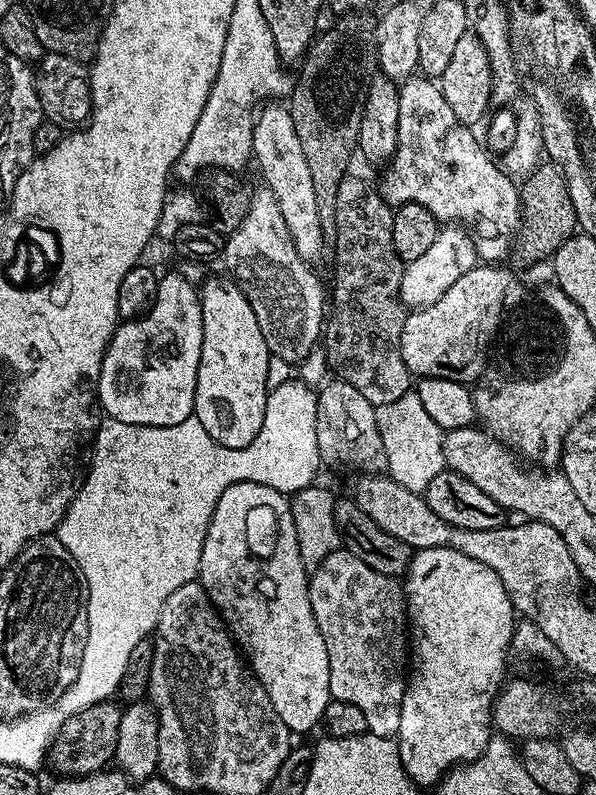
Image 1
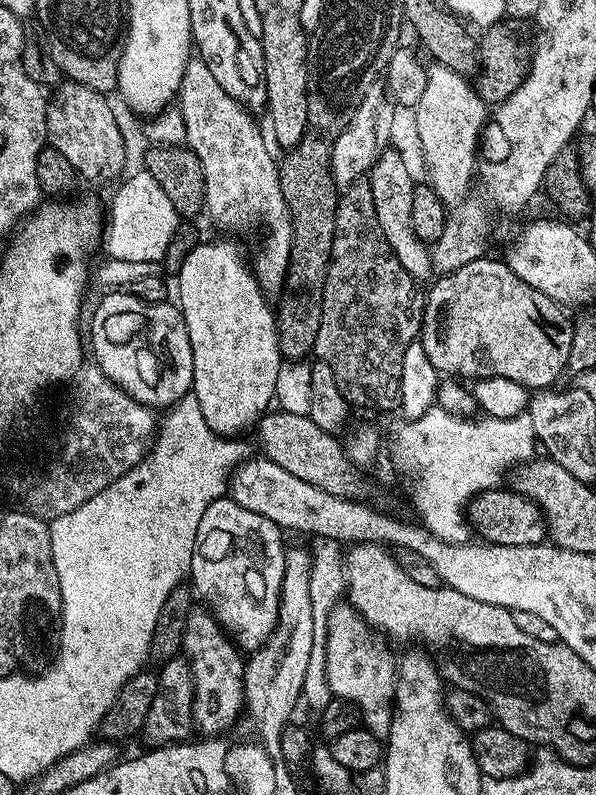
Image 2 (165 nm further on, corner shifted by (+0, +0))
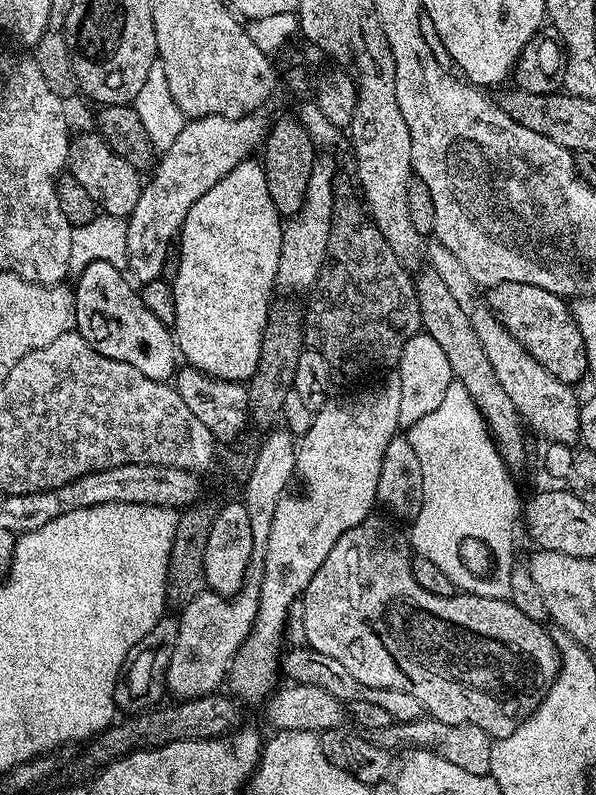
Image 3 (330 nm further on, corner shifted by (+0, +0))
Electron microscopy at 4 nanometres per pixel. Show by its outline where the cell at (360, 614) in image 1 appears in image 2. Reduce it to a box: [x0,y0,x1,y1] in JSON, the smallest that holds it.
[325,602,398,738]

